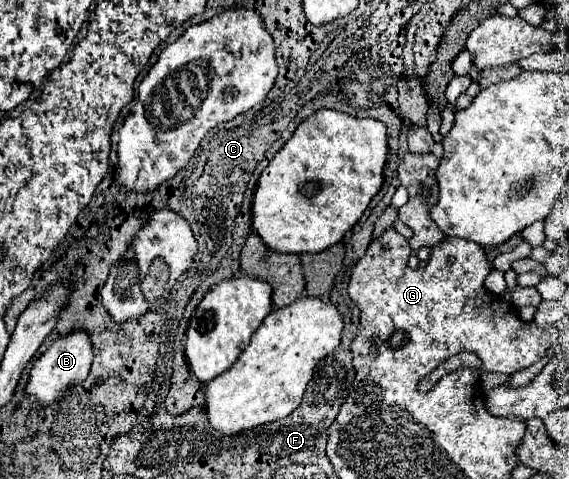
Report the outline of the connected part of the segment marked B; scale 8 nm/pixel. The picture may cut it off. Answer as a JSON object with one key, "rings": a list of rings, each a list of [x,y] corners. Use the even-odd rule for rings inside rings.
{"rings":[[[72,330],[72,332],[68,332],[68,336],[56,338],[48,346],[48,350],[34,362],[26,394],[34,396],[40,404],[54,402],[60,396],[60,392],[64,392],[72,382],[86,380],[92,358],[94,358],[94,348],[92,348],[92,342],[90,342],[86,330]]]}

